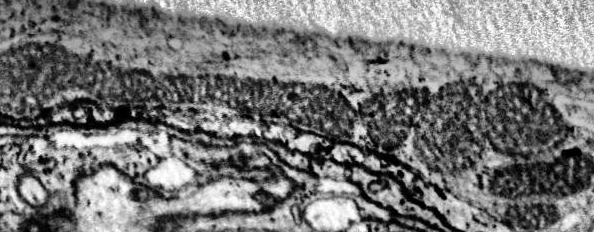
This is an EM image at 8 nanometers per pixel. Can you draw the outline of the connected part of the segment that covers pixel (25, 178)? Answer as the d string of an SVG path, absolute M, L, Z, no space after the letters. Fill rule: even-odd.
M29 171L19 177L19 185L17 185L17 187L19 187L21 197L23 197L27 203L31 203L31 205L43 205L43 203L45 203L45 197L49 197L49 195L45 193L43 185L39 183L39 179L33 177Z

